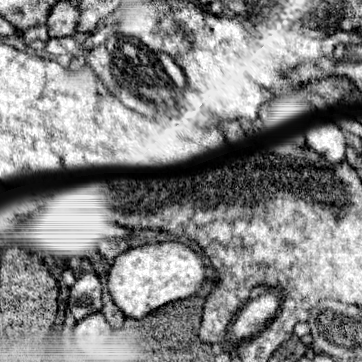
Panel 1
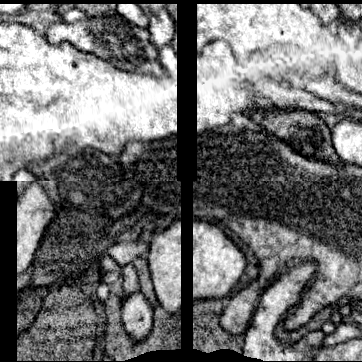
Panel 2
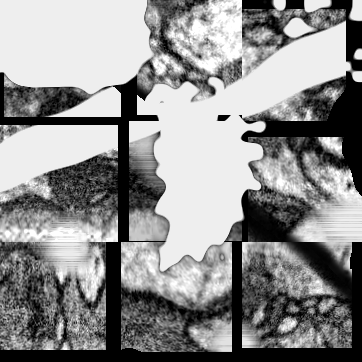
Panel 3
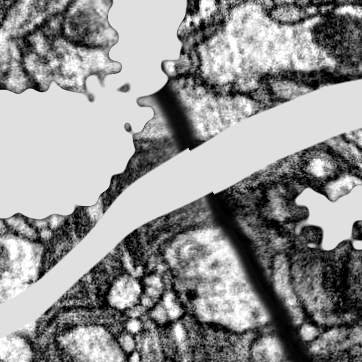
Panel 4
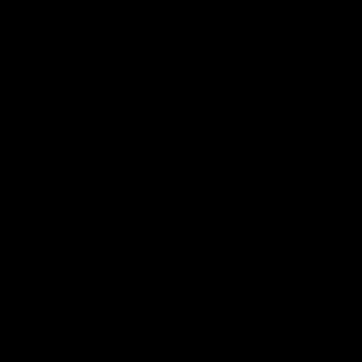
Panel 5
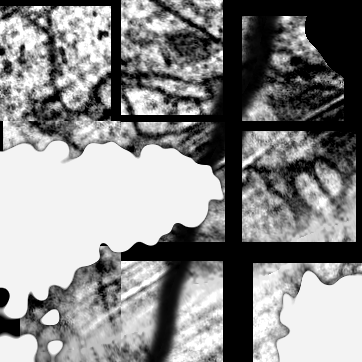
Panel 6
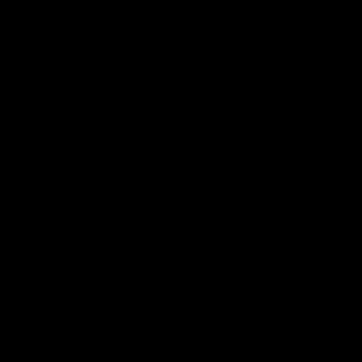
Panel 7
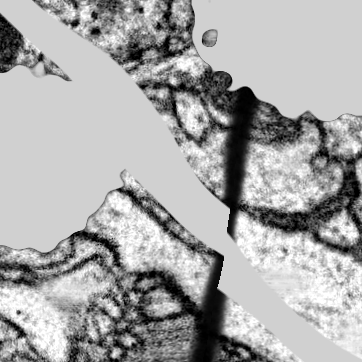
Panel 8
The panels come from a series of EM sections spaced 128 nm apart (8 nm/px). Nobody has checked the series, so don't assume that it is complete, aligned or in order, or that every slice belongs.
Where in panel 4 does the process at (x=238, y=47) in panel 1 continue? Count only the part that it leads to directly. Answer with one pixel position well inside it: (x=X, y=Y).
(x=350, y=42)

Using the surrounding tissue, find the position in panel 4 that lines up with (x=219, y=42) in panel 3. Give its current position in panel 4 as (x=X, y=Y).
(x=226, y=40)

